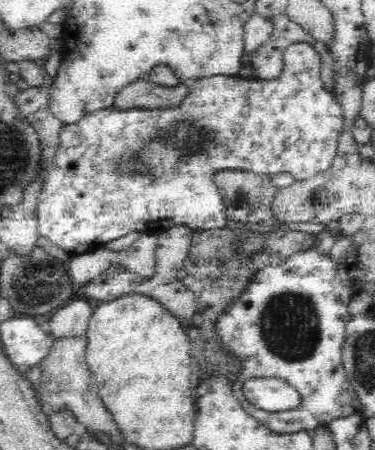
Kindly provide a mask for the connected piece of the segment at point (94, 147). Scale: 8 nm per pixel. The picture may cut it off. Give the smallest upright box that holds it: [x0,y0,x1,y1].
[37,42,344,255]

